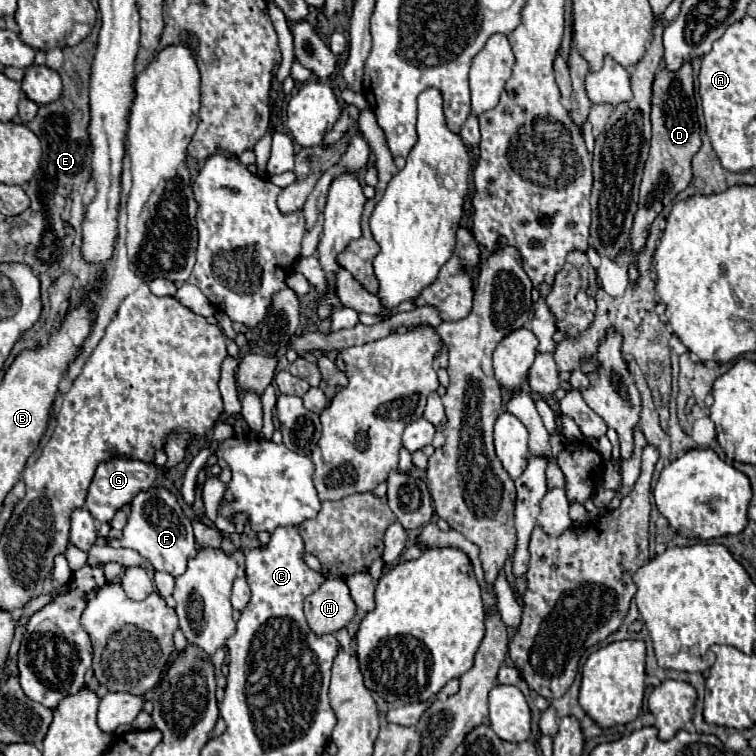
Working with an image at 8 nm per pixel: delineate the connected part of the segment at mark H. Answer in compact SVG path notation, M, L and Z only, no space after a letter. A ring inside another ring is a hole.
M326 580L304 600L304 616L314 634L334 634L344 628L356 612L356 604L344 580Z

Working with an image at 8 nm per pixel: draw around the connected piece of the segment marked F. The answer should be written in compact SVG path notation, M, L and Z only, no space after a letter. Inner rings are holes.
M154 486L148 492L136 494L130 504L128 524L124 528L124 536L120 540L108 539L108 542L98 536L95 544L116 546L116 548L132 548L142 558L146 558L156 572L168 572L174 578L184 574L188 558L196 556L196 542L192 532L192 522L182 512L178 498L162 486Z

